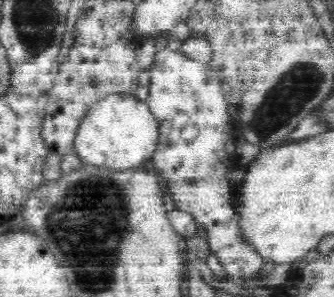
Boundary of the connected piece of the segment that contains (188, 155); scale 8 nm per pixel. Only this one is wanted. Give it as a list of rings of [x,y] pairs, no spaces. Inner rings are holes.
[[[166,48],[157,51],[148,69],[151,83],[146,101],[160,121],[160,140],[146,166],[162,176],[174,208],[192,215],[196,230],[206,230],[210,252],[223,262],[230,278],[251,280],[265,260],[245,237],[228,180],[228,174],[238,168],[238,162],[230,162],[230,156],[236,153],[238,132],[228,113],[222,85],[209,63]],[[188,126],[196,130],[196,136],[183,140],[182,130]]]

